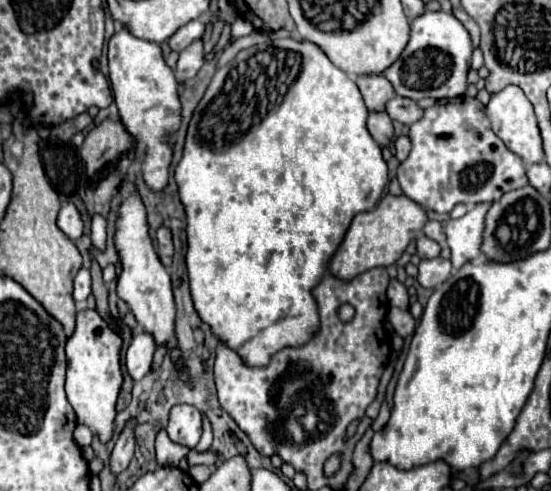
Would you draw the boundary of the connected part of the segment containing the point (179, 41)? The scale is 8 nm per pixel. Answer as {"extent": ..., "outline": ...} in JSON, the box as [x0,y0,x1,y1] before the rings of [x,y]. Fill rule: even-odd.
{"extent":[169,19,205,51],"outline":[[[195,19],[195,21],[189,21],[187,25],[183,25],[171,39],[169,39],[169,47],[173,51],[181,51],[185,49],[187,45],[191,45],[195,39],[201,39],[205,33],[205,23]]]}

